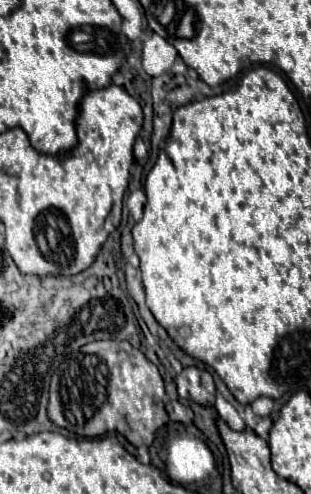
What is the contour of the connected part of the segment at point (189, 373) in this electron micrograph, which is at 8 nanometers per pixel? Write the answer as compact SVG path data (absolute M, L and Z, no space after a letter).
M187 367L177 377L179 397L191 399L201 407L213 407L215 401L215 383L211 373L197 367Z

